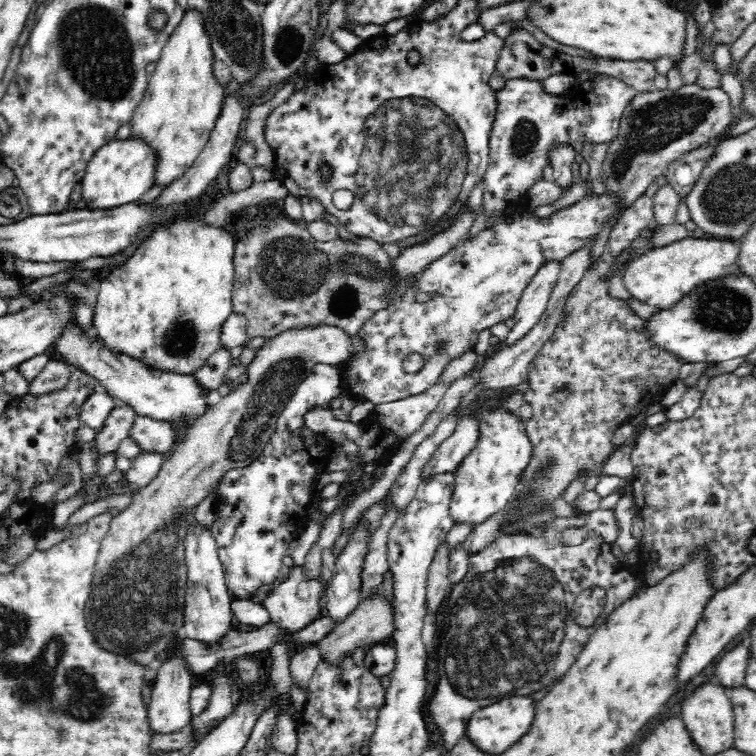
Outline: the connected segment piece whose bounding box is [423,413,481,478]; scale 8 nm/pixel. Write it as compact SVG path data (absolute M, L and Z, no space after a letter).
M464 413L453 434L438 445L433 459L424 468L423 478L436 472L454 472L477 446L480 426L478 418L474 418L472 413Z

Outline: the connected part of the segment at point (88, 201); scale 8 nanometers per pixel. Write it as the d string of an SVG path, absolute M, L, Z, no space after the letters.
M134 139L111 140L104 147L100 147L90 162L81 180L81 200L85 208L94 211L121 207L134 203L142 193L154 186L154 151L146 143Z

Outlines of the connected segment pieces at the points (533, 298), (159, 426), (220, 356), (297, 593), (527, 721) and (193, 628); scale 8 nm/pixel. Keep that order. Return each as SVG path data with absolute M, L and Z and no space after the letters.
M550 261L542 267L524 290L513 315L514 327L509 330L506 339L507 347L516 344L530 332L534 325L539 324L546 311L556 280L560 274L559 261Z
M142 415L134 419L128 438L134 440L140 450L167 455L178 442L173 422Z
M222 346L209 357L209 360L206 360L204 366L192 374L194 379L200 383L200 387L206 391L206 396L210 400L209 403L217 398L218 388L227 380L226 372L230 368L230 360L232 360L230 349Z
M295 566L286 571L285 576L278 584L264 593L261 603L267 608L271 622L284 630L285 634L290 635L306 628L323 615L319 601L321 600L321 593L325 589L321 579L308 580L303 568Z
M520 694L520 696L504 696L500 702L492 702L483 705L472 713L467 724L466 733L470 740L480 749L486 752L494 752L500 755L510 748L510 744L518 742L521 736L530 730L536 716L536 702L532 700L532 694Z
M188 525L185 532L184 557L187 565L187 584L182 633L189 639L212 644L212 642L218 642L218 639L231 629L230 620L234 616L230 593L213 531L199 525Z

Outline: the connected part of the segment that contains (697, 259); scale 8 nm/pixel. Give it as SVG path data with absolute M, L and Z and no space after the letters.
M683 238L670 242L662 248L648 248L645 254L636 258L624 272L626 290L638 301L658 308L670 308L684 296L696 289L703 281L739 272L735 260L738 258L739 239L723 240L718 238Z

